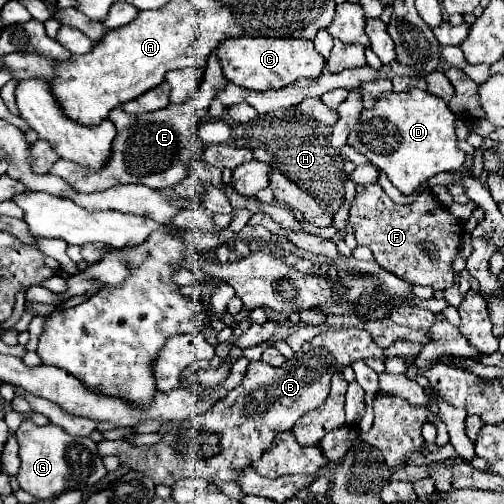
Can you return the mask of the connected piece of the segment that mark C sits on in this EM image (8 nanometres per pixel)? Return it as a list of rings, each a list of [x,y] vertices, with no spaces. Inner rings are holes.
[[[232,37],[232,39],[224,39],[218,45],[216,55],[220,59],[224,77],[252,91],[282,89],[298,79],[316,79],[324,69],[324,57],[314,49],[314,43],[300,39]]]

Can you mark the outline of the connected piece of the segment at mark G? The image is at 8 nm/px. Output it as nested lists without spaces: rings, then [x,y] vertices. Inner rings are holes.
[[[22,421],[16,431],[16,439],[20,443],[20,459],[22,467],[18,471],[20,489],[28,491],[36,499],[54,499],[70,489],[84,489],[98,483],[106,469],[96,451],[96,443],[88,437],[72,437],[58,425],[34,425],[32,421]]]

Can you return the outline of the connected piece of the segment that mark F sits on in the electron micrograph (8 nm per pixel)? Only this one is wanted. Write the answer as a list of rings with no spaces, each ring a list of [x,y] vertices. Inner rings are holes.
[[[378,183],[358,185],[356,197],[350,205],[350,227],[354,229],[358,245],[364,245],[372,251],[378,265],[396,277],[412,285],[430,285],[436,291],[444,291],[454,283],[452,261],[458,253],[462,239],[460,221],[436,201],[430,191],[422,191],[412,203],[398,205],[394,203]],[[430,241],[436,245],[438,261],[428,259],[418,243]]]

